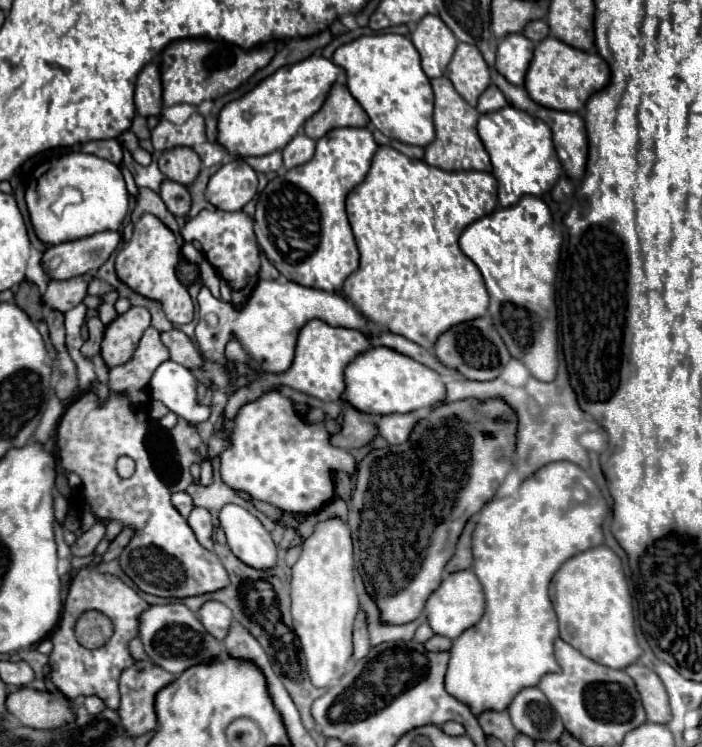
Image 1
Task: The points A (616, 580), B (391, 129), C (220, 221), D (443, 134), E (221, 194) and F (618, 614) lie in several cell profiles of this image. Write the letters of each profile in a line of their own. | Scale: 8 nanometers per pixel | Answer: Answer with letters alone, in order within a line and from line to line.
A F
B
C
D
E

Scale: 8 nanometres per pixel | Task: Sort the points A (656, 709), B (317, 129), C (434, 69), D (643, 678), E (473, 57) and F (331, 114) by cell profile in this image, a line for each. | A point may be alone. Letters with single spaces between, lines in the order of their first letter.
A D
B F
C
E

